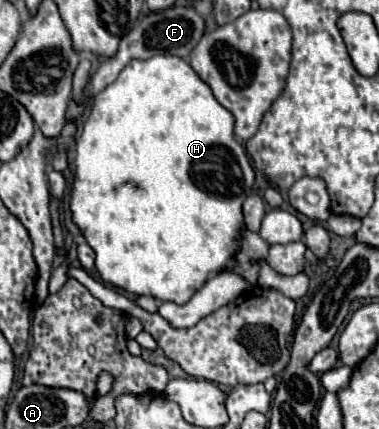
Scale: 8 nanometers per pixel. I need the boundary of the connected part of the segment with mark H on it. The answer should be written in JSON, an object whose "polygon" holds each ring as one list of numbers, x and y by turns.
{"polygon":[[157,54,149,60,135,58,133,62,129,62,121,70,119,78,113,84,109,84,103,92,99,92,95,96,93,108,91,108,91,112,89,112,85,124,83,124,83,132,77,140,75,178,73,178,69,208,71,208,71,214,73,214,73,222,83,232,87,244,97,252,95,266,97,266,99,276,103,278,103,282,109,282,109,284,113,284,117,288,123,288,123,290,127,290,131,294,137,294,137,296,153,296,157,300,175,302,175,304,185,304,207,282,209,274,213,274,213,272,231,270,231,272,241,274,251,284,257,282,257,270,259,270,259,264,265,262,269,246,255,232,245,230,243,238,241,240,237,238,239,228,243,228,241,204,251,194,255,172,251,168,251,162,247,158,245,148,233,136,233,122,235,122,233,114,229,110,225,110,215,100,211,88,195,74,195,70,183,58,169,56,169,54]]}

